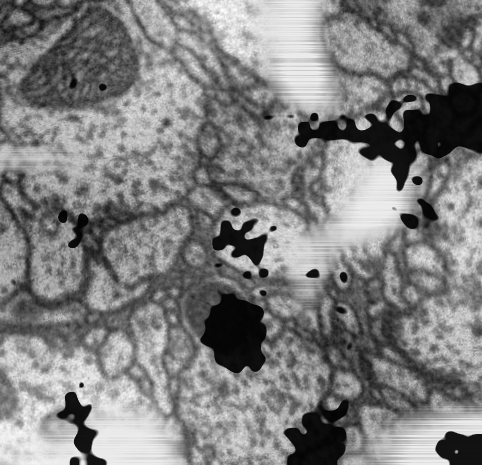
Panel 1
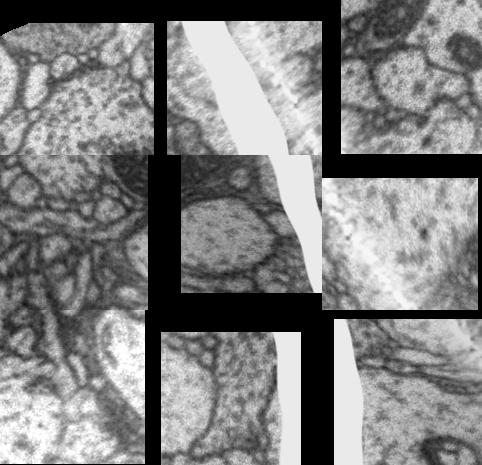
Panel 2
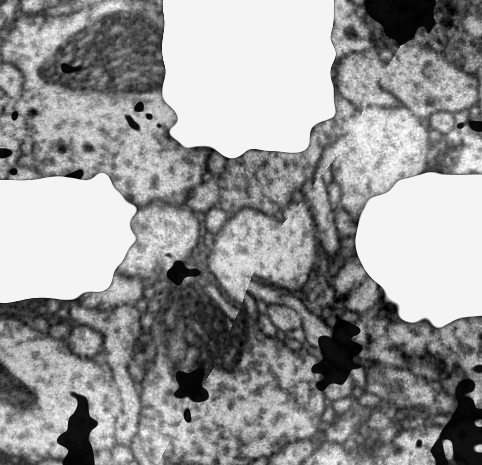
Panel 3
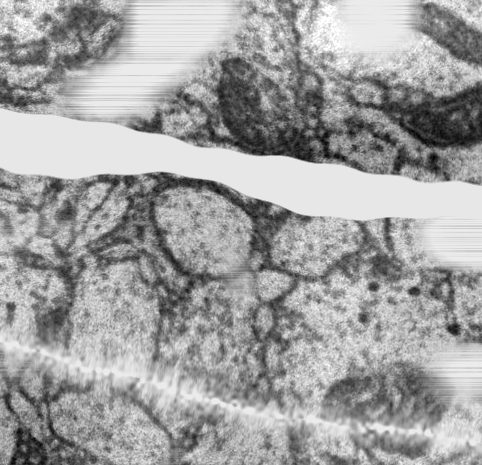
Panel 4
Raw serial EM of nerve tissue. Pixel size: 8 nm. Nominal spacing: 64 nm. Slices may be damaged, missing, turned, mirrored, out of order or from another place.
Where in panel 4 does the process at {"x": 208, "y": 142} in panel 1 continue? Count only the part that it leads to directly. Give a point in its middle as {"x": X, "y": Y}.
{"x": 264, "y": 321}

